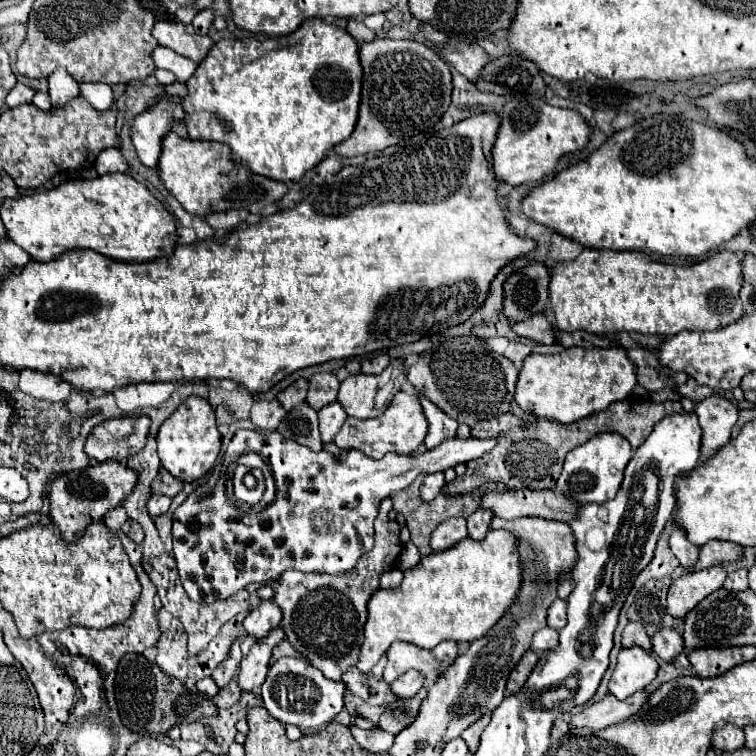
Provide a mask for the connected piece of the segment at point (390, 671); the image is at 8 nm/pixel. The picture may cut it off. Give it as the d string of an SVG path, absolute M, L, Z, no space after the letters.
M453 640L441 642L433 650L423 650L423 648L417 648L413 644L405 644L405 642L395 642L387 650L389 662L385 666L383 680L387 684L391 684L411 668L421 670L427 676L435 676L435 670L429 670L429 668L437 668L437 672L439 672L439 668L443 664L449 666L455 656L457 656L457 644Z

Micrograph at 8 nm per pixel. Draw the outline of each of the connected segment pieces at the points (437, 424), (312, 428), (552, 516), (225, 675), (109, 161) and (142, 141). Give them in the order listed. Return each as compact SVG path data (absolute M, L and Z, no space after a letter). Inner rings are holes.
M421 396L421 406L423 412L427 416L429 422L429 434L425 438L425 448L435 448L437 444L441 444L447 438L455 438L457 432L457 420L449 418L447 414L443 414L441 408L437 408L433 402L429 402L427 398Z
M303 404L303 406L287 412L287 416L283 418L283 422L279 424L277 430L281 436L295 440L303 446L309 446L315 452L323 450L323 442L319 436L317 412L309 404Z
M487 490L483 494L483 508L495 512L503 520L517 520L523 516L539 516L547 520L567 522L577 512L577 504L563 494L551 490Z
M235 640L235 642L233 642L233 646L231 646L231 650L229 650L229 656L227 656L227 658L213 670L213 674L211 674L211 678L217 682L219 688L223 688L223 686L233 678L239 662L241 662L241 658L243 658L243 656L241 656L241 650L239 650L239 644L241 644L241 640Z
M105 148L99 152L97 160L95 160L95 168L99 174L107 174L107 172L125 172L127 170L127 162L123 160L121 152L117 148Z
M161 102L155 106L155 110L147 110L133 118L131 140L139 160L145 166L155 168L159 158L159 142L169 132L167 124L171 124L171 120L183 120L183 118L185 118L183 108L171 102Z

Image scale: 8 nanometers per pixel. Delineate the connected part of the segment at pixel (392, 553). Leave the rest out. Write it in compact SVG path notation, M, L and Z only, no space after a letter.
M385 498L379 506L379 516L375 518L375 546L351 572L329 576L291 570L279 578L273 602L283 612L281 628L291 646L327 678L343 680L341 676L357 664L363 642L363 624L367 620L367 602L379 590L381 574L395 568L397 556L401 554L399 524L387 518L391 508L393 502Z

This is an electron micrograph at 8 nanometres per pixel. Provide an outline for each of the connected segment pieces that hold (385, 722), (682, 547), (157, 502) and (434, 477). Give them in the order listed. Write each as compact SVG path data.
M423 688L423 692L415 694L413 698L405 698L405 700L401 698L397 702L389 704L379 718L379 728L389 734L397 734L403 728L407 728L407 724L411 724L411 720L415 720L419 704L423 702L423 696L427 696L425 688Z
M673 522L669 544L671 544L673 554L679 558L681 566L685 566L685 568L695 564L695 560L699 558L699 546L691 544L691 540L687 540L687 532L683 532L683 528L679 528L679 524L675 524L675 522Z
M151 496L151 500L147 502L147 510L151 512L151 516L161 516L169 510L171 506L171 498L169 496Z
M443 472L427 474L427 476L425 476L425 482L423 482L423 486L421 486L421 498L423 498L425 502L431 502L435 496L441 494L443 484L445 484Z

